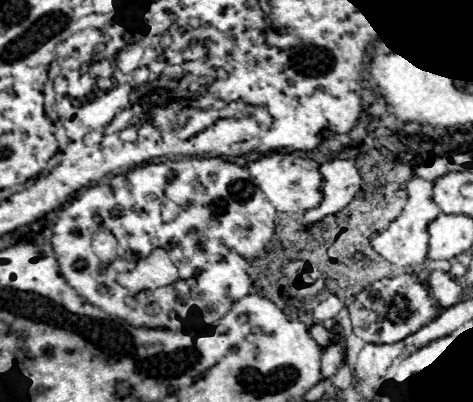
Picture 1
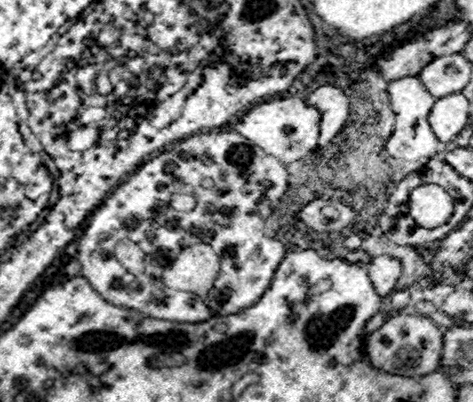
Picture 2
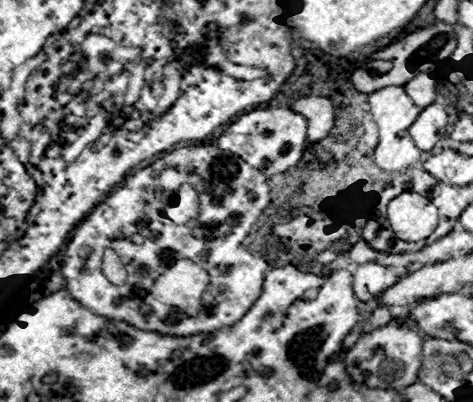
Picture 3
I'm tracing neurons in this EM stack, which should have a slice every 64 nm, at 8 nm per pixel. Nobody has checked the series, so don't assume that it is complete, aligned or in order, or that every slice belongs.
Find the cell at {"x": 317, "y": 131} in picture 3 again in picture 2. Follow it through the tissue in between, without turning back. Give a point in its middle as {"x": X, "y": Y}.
{"x": 331, "y": 102}

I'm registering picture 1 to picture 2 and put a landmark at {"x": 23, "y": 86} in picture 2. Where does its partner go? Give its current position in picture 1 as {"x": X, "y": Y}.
{"x": 67, "y": 47}

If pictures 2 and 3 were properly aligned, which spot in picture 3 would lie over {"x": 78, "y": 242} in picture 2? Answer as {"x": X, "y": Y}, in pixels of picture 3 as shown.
{"x": 61, "y": 255}

